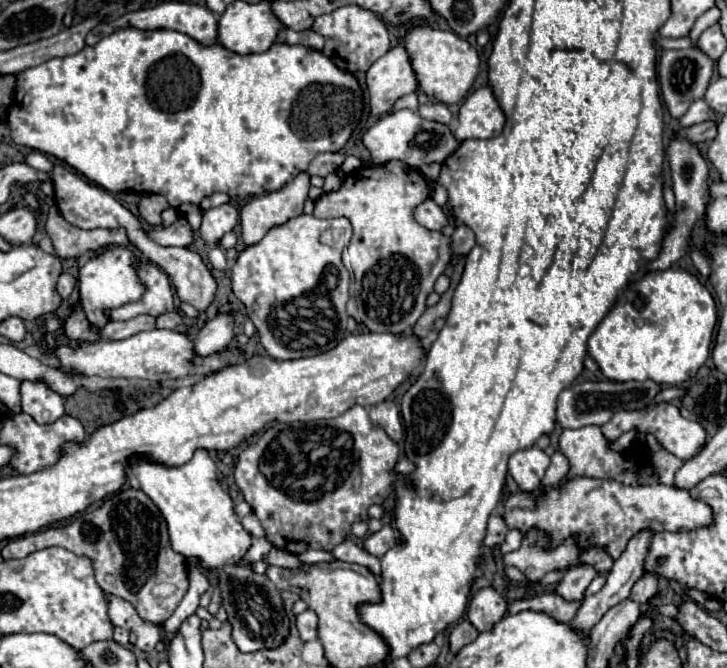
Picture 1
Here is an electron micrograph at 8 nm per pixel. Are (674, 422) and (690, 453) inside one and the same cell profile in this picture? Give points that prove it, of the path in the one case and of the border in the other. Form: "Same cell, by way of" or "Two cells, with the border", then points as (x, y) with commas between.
Same cell, by way of (678, 438)

